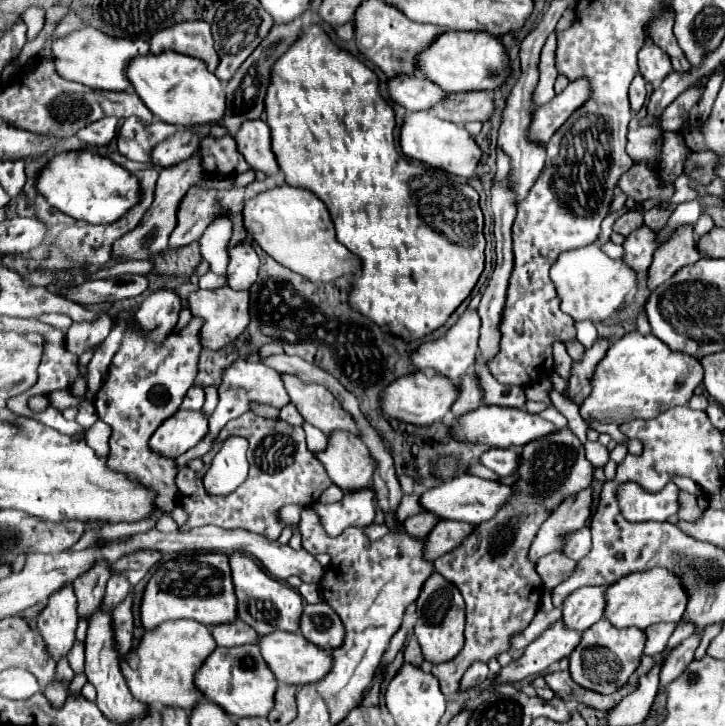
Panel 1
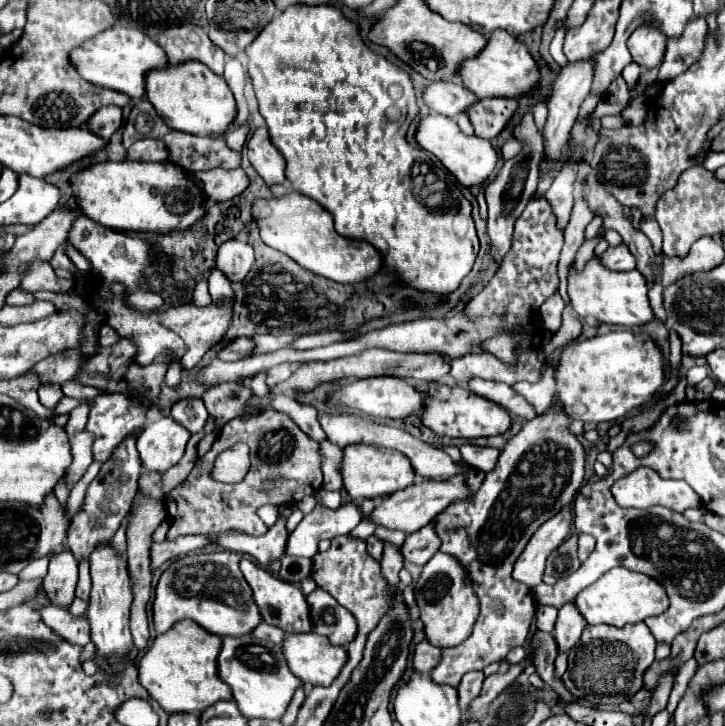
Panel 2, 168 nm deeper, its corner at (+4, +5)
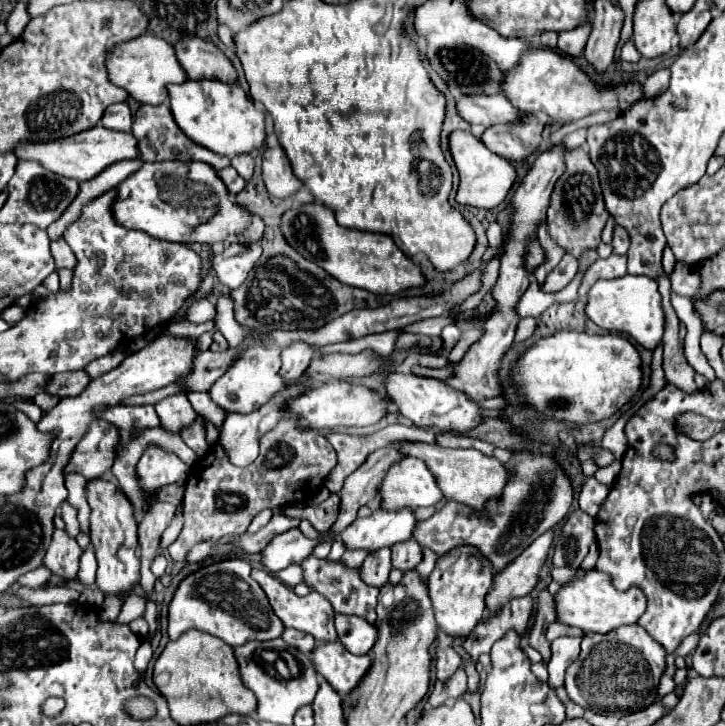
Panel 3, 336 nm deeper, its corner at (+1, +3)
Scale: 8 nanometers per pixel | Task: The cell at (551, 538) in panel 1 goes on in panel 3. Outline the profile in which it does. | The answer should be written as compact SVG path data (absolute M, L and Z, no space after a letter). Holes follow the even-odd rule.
M545 531L539 539L533 541L509 567L505 567L501 573L493 579L493 589L487 595L487 611L493 615L499 605L513 597L525 597L531 595L531 591L541 581L541 567L545 565L545 559L549 555L549 549L553 545L553 531Z

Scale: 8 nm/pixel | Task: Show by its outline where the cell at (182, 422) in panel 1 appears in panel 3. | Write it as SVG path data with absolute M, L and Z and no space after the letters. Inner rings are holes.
M149 445L137 463L137 475L147 491L155 491L151 487L181 481L187 473L189 467L175 453L169 453L159 445Z

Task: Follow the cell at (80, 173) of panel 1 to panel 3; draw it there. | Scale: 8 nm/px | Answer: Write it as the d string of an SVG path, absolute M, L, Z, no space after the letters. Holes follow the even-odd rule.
M177 161L177 163L143 163L139 171L129 175L117 187L117 199L113 201L113 217L125 229L145 231L155 239L163 241L177 241L177 243L243 243L251 245L257 243L263 235L263 221L257 215L251 215L243 207L229 201L225 185L217 179L217 171L207 163L197 161Z

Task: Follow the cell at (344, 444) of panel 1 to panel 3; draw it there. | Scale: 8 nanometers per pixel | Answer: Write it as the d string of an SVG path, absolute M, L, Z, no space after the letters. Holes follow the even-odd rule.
M403 457L389 467L379 489L379 505L383 509L429 507L443 495L427 465L417 457Z

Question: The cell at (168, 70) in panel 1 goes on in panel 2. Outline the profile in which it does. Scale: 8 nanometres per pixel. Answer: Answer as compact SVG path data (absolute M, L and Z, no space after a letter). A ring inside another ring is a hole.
M186 61L176 67L152 69L146 75L146 97L170 129L190 135L224 137L236 117L236 101L228 83L200 61Z

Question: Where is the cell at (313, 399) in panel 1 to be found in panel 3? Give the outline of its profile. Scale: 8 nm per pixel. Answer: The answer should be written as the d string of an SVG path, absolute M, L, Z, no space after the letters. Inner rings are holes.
M403 441L399 447L405 457L413 455L425 461L447 499L465 503L481 511L489 497L501 497L501 491L507 481L507 469L495 457L485 457L475 449L447 449L441 445L427 445L419 441Z

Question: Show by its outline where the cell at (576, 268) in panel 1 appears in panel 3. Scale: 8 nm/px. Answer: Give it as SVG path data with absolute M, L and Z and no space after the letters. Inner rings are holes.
M625 275L619 279L599 279L587 293L587 317L607 331L623 331L639 345L655 349L663 337L663 311L657 283L645 275Z

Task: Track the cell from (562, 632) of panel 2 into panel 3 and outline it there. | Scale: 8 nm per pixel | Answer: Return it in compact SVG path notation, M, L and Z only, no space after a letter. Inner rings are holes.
M557 637L551 643L551 661L547 665L549 671L549 687L561 687L565 679L565 669L579 655L581 637Z

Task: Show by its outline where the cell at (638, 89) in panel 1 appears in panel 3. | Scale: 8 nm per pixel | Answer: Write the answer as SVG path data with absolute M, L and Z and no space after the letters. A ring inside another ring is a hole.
M629 41L627 45L623 45L623 49L621 49L621 59L627 61L627 63L639 63L641 55L639 55L639 51L633 47L631 41Z

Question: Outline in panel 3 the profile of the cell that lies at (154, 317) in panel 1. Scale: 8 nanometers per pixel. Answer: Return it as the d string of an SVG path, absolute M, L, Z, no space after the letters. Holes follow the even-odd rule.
M81 369L81 371L67 371L61 375L53 375L53 379L49 381L47 393L59 395L59 397L67 397L67 395L79 395L87 385L89 385L91 377Z

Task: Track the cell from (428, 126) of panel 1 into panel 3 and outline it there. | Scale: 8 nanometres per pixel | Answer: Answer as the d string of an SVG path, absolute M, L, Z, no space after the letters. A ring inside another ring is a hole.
M459 129L449 135L449 151L453 155L453 161L455 161L459 177L461 177L457 197L455 197L455 201L459 205L469 205L469 207L479 207L479 209L493 209L507 199L507 195L511 191L511 185L515 181L515 169L507 159L489 151L483 145L483 141L473 137L469 131L459 131Z

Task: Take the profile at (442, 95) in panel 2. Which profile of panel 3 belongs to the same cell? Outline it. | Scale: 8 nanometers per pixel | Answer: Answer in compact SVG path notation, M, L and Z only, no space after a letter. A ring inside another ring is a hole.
M463 95L457 99L455 109L461 119L467 123L481 123L485 127L499 125L499 123L509 123L519 117L519 109L515 109L505 95Z

